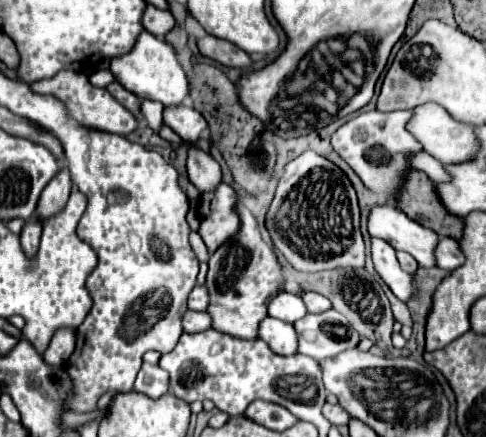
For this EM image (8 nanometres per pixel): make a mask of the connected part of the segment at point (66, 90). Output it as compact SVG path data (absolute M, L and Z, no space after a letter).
M60 71L56 77L52 79L42 79L30 85L30 89L34 93L40 95L52 95L56 99L60 99L66 105L66 111L72 119L76 119L80 125L92 127L92 129L100 129L106 133L116 133L116 135L128 135L136 129L136 117L122 107L106 89L98 89L94 85L90 85L88 77L84 73L76 73L76 71Z

